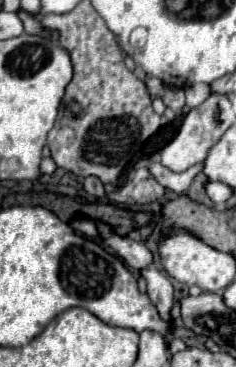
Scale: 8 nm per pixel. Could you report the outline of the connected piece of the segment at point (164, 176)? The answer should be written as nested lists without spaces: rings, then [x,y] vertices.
[[[151,160],[151,164],[147,168],[149,168],[149,172],[155,176],[155,180],[163,188],[167,188],[167,190],[171,190],[175,194],[185,194],[187,188],[189,188],[189,184],[193,182],[193,178],[203,170],[203,164],[195,164],[195,166],[191,166],[185,172],[173,172],[173,170],[161,166],[159,162]]]

